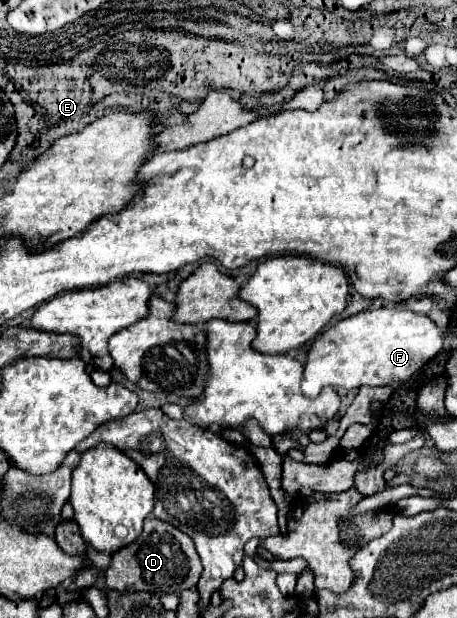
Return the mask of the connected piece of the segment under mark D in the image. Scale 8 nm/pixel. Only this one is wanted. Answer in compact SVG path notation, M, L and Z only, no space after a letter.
M146 518L140 538L112 554L112 562L106 568L106 590L124 592L150 592L150 594L180 594L194 588L200 580L202 564L194 550L192 538L180 532L176 526Z

